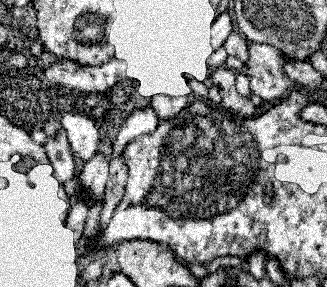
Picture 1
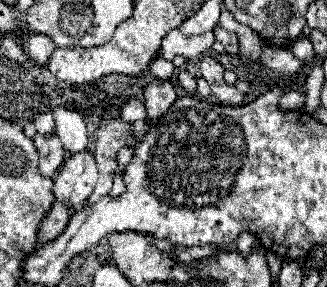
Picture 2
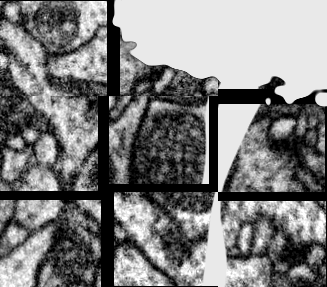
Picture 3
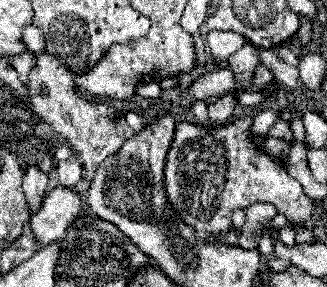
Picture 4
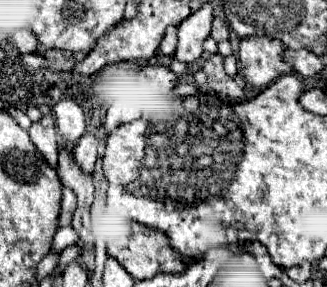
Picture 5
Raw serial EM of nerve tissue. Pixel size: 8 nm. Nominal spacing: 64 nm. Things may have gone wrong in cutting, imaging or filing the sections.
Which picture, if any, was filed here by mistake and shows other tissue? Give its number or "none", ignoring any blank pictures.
none

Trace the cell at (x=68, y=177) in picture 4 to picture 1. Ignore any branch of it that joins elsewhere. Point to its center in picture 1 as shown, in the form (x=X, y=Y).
(x=82, y=133)

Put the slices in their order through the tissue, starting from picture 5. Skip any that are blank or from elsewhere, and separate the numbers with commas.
5, 1, 2, 3, 4

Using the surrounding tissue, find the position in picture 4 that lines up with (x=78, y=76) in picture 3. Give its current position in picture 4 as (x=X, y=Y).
(x=93, y=87)

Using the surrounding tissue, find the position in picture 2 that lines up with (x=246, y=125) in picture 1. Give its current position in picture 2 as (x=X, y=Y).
(x=234, y=112)

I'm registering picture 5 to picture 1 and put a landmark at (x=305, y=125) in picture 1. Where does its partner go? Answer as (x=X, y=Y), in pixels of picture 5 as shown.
(x=293, y=111)

